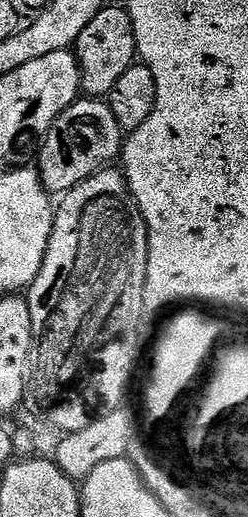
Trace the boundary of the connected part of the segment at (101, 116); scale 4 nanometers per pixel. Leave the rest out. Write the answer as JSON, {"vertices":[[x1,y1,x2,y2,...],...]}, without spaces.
{"vertices":[[81,97,57,118,48,131,44,132,41,143,41,160,35,163,41,177,41,183,50,193,64,193,87,181,96,171,106,170,113,158,120,156,123,151,123,132,119,121,115,121,115,113,111,113,108,102,97,97]]}

